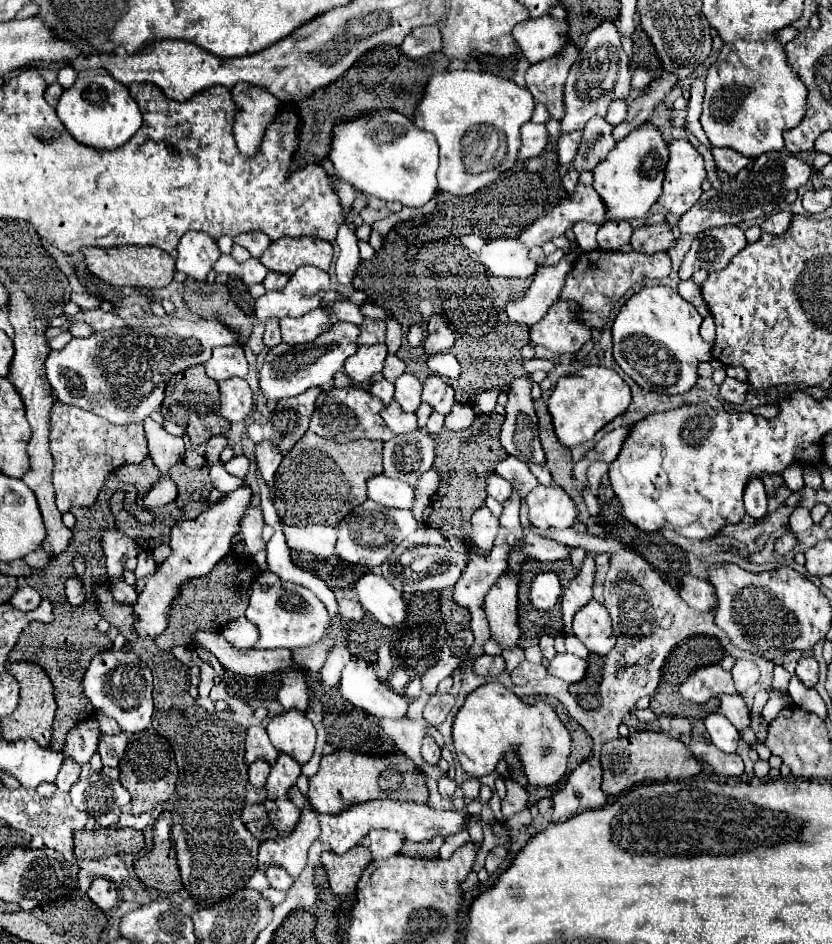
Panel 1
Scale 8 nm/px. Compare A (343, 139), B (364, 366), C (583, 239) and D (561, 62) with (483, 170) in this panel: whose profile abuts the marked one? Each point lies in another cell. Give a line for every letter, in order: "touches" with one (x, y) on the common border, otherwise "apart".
A: touches (425, 131)
B: apart
C: apart
D: touches (531, 94)

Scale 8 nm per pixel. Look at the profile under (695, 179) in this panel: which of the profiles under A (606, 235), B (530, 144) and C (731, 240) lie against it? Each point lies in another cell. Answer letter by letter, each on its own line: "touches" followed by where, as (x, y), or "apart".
A: apart
B: apart
C: apart

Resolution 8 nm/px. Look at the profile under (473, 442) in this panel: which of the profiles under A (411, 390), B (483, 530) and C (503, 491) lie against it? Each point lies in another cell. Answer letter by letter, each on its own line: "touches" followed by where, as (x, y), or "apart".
A: apart
B: touches (470, 523)
C: touches (486, 483)

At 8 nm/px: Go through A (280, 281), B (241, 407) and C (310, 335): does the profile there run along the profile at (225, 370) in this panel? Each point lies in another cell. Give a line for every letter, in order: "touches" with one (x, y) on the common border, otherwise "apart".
A: apart
B: touches (231, 377)
C: apart

